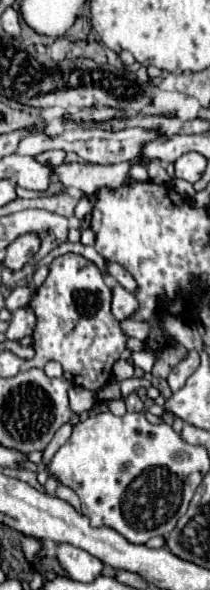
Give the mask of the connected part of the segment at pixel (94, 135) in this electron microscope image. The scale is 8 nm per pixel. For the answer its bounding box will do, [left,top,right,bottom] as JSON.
[17,127,161,165]

